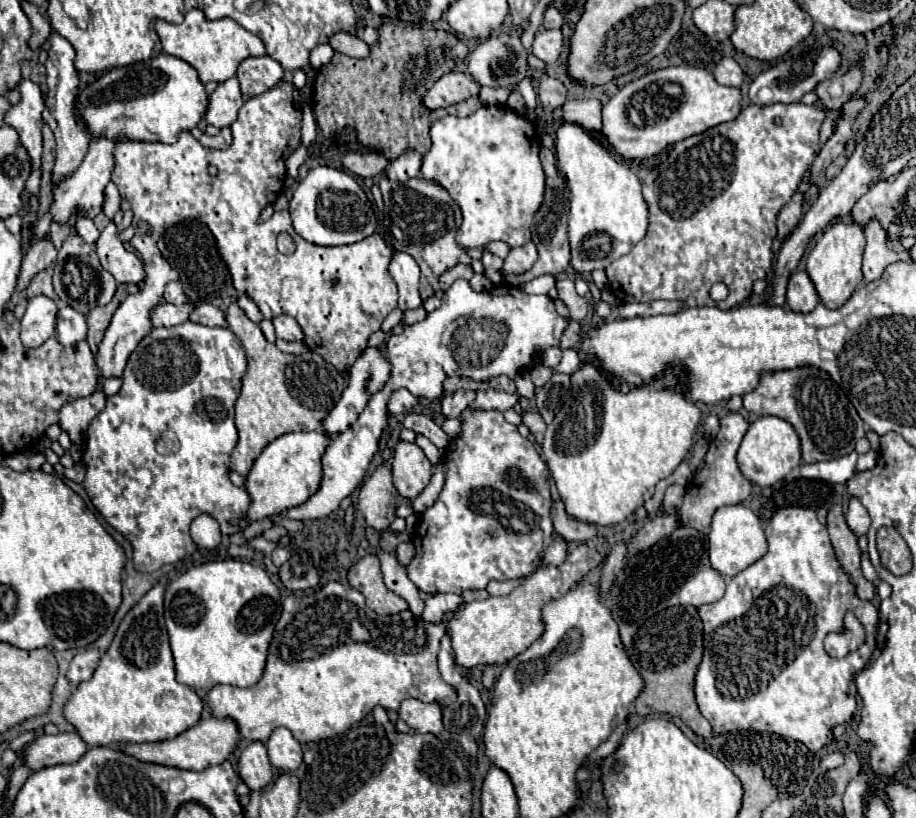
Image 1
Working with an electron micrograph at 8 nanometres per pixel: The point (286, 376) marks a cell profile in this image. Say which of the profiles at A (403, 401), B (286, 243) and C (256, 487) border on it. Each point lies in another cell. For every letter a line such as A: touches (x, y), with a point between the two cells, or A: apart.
A: apart
B: apart
C: touches (275, 439)

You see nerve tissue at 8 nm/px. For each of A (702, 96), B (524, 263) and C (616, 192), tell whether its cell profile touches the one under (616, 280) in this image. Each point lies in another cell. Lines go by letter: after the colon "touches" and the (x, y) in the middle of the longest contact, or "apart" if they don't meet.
A: touches (706, 129)
B: apart
C: touches (646, 229)

